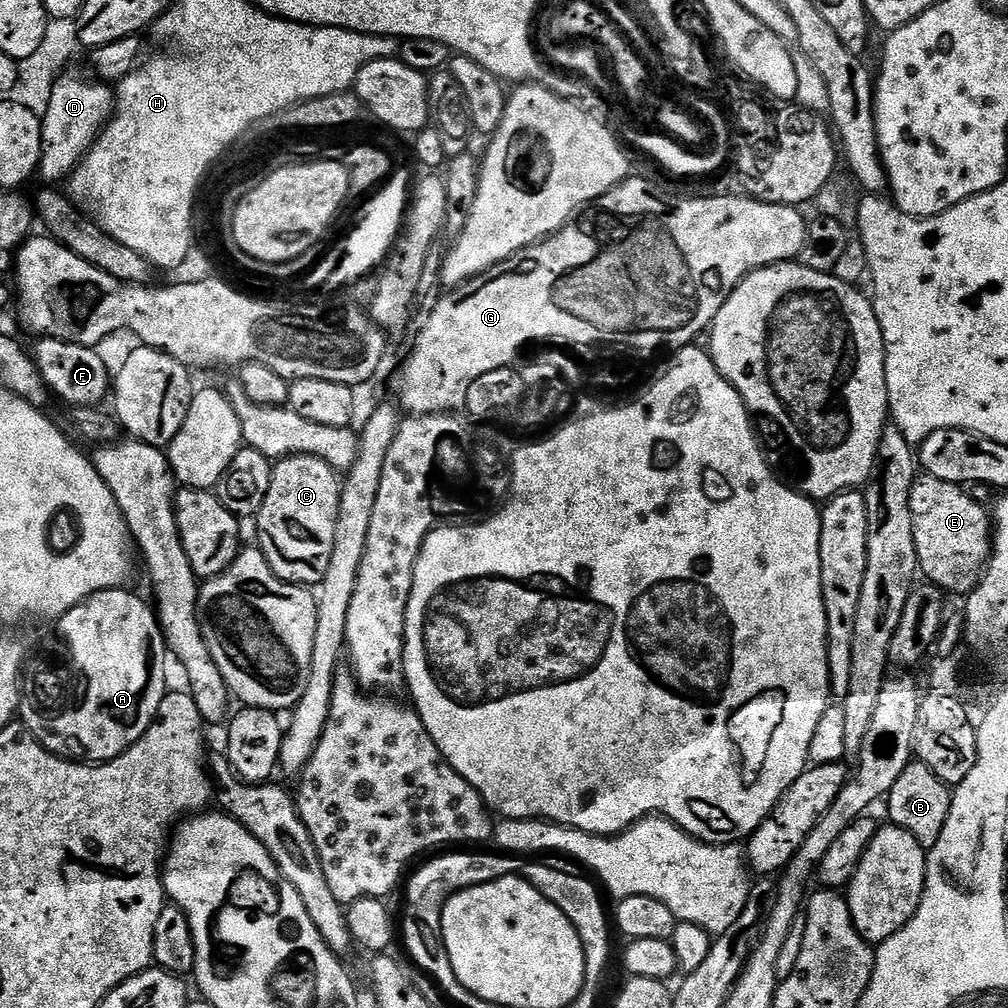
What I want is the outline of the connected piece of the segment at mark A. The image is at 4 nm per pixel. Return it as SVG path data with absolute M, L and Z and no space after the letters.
M123 587L96 592L59 617L59 628L68 632L63 641L68 648L67 655L76 664L76 670L84 672L88 700L80 704L80 712L68 712L64 720L52 720L52 724L48 724L48 720L40 720L40 716L28 716L23 723L47 752L63 760L103 764L105 760L120 756L134 742L138 742L142 734L146 734L158 714L158 706L162 706L169 691L170 653L164 643L157 613L149 601L147 604L142 597L128 591L127 587Z

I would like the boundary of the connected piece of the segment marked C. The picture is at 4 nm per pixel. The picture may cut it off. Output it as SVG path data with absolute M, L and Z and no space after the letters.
M287 456L285 460L273 463L270 490L266 490L266 498L254 517L254 523L255 543L278 578L301 586L318 586L322 578L326 578L330 554L334 551L334 526L338 522L341 483L336 469L317 456Z

